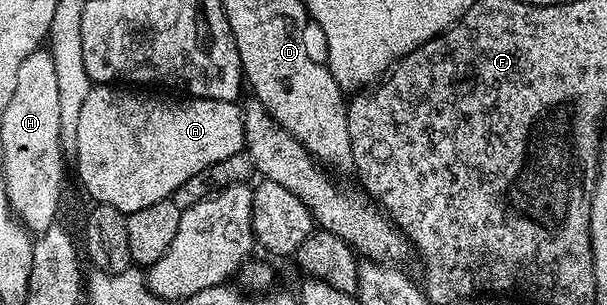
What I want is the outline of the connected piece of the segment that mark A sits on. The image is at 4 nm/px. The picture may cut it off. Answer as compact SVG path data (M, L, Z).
M93 85L87 93L87 101L83 101L83 109L79 113L79 129L77 130L77 175L81 178L81 183L85 186L85 191L90 195L93 203L103 205L115 205L126 215L132 217L136 211L147 209L147 205L155 205L155 201L166 201L195 173L203 173L211 165L219 161L227 161L227 157L235 157L242 154L245 145L245 116L242 108L237 103L227 101L215 101L214 99L195 99L192 97L173 97L177 99L164 99L161 93L146 93L141 89L122 89L117 85Z

